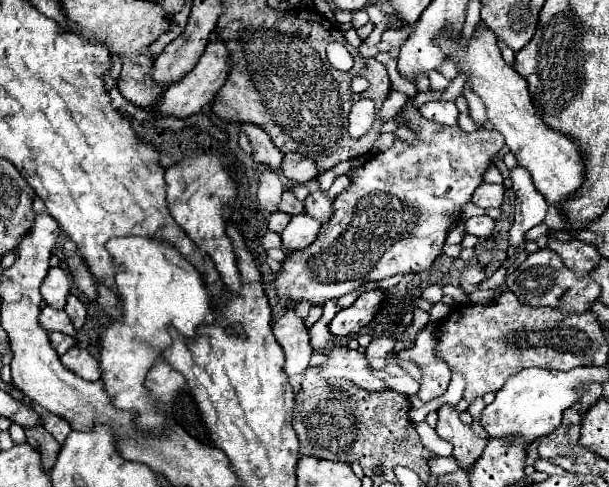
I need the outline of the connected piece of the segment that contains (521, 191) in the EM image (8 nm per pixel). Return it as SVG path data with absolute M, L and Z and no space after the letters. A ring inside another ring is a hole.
M516 167L510 171L512 189L516 193L516 215L514 225L510 227L510 245L522 247L526 243L526 233L540 225L546 217L548 203L544 201L542 193L536 191L530 173L524 167Z

